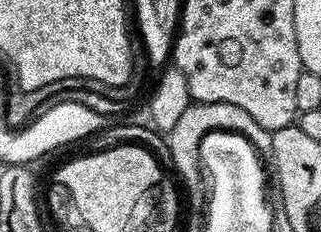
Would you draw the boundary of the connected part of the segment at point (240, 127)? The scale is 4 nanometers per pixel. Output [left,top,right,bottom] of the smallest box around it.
[167,102,274,210]

